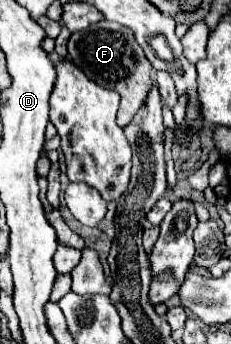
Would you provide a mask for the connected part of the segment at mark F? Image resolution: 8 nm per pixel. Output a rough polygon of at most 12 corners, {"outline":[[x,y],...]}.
{"outline":[[103,19],[67,47],[87,77],[121,93],[117,125],[145,103],[153,67],[129,27]]}

